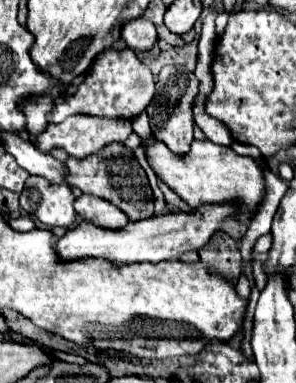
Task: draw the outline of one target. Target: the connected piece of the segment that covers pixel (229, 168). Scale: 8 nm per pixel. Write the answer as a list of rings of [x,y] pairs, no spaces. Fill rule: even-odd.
[[[151,134],[143,142],[143,152],[155,174],[191,208],[197,208],[201,202],[235,200],[241,206],[237,218],[249,224],[251,210],[255,210],[265,196],[265,180],[255,160],[235,154],[229,146],[213,144],[211,140],[193,140],[187,154],[173,154],[161,140]]]

